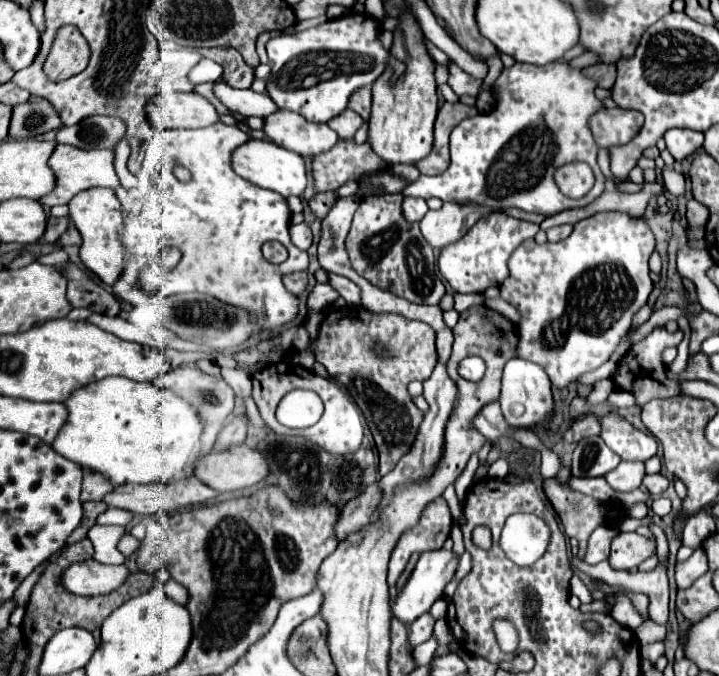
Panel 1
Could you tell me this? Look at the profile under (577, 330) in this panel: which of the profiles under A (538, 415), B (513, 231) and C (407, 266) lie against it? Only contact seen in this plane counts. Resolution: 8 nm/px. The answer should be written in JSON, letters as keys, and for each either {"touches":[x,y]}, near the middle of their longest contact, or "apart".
{"A":{"touches":[538,364]},"B":{"touches":[510,257]},"C":"apart"}

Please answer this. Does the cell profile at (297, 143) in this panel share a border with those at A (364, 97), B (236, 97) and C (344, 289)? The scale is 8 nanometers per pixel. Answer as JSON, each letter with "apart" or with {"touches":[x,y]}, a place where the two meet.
{"A":"apart","B":{"touches":[272,114]},"C":"apart"}

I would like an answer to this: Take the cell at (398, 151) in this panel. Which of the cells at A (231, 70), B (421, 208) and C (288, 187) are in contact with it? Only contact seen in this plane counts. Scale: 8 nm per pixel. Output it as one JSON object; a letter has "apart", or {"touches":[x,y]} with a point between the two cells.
{"A":"apart","B":"apart","C":"apart"}

